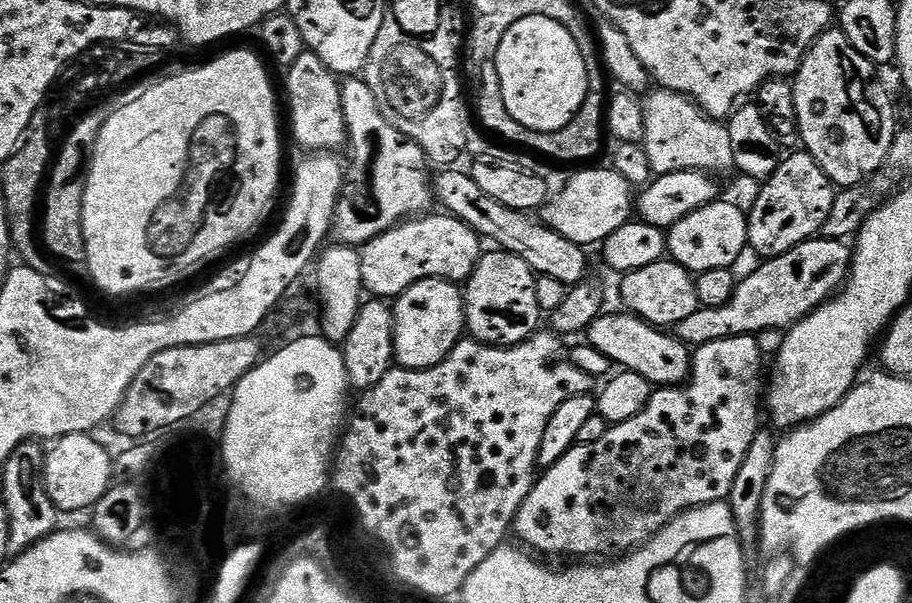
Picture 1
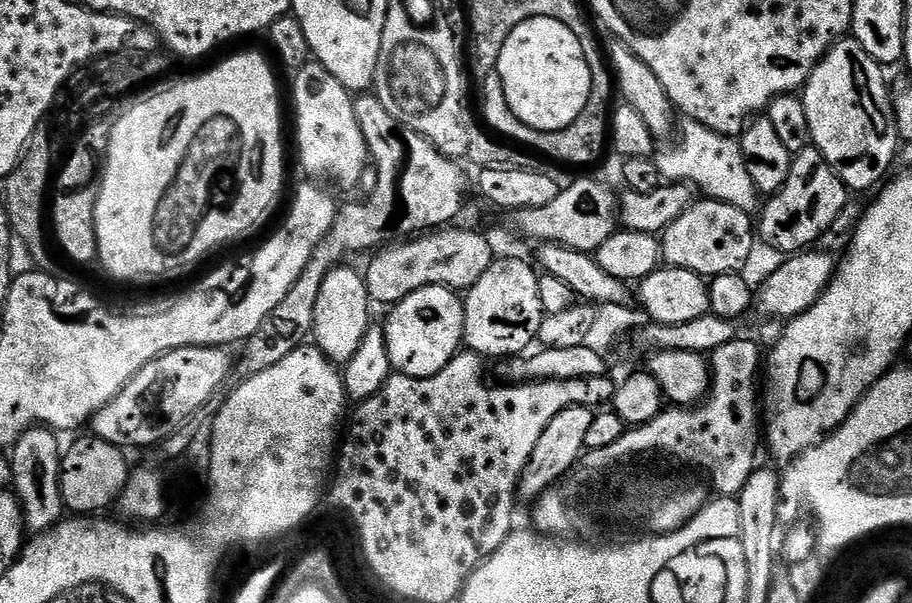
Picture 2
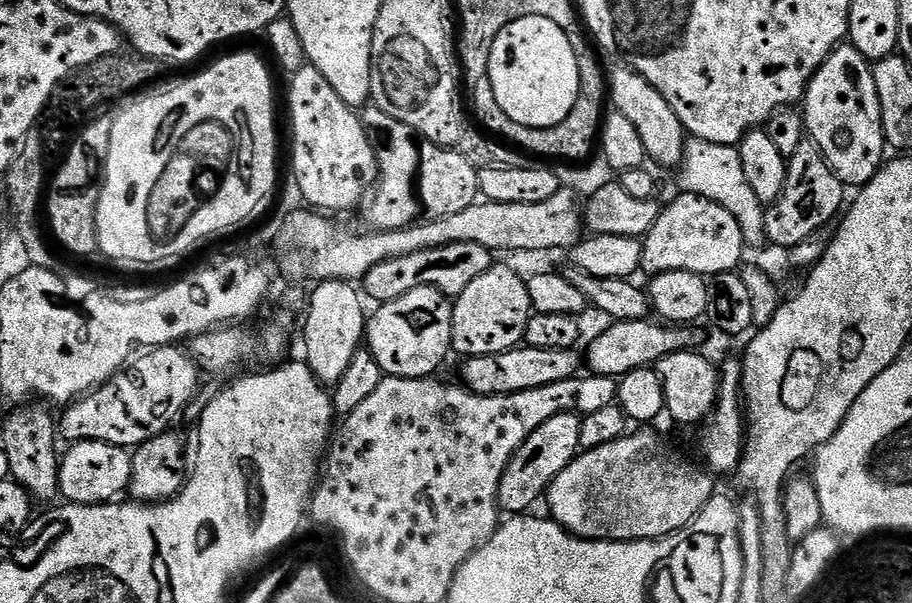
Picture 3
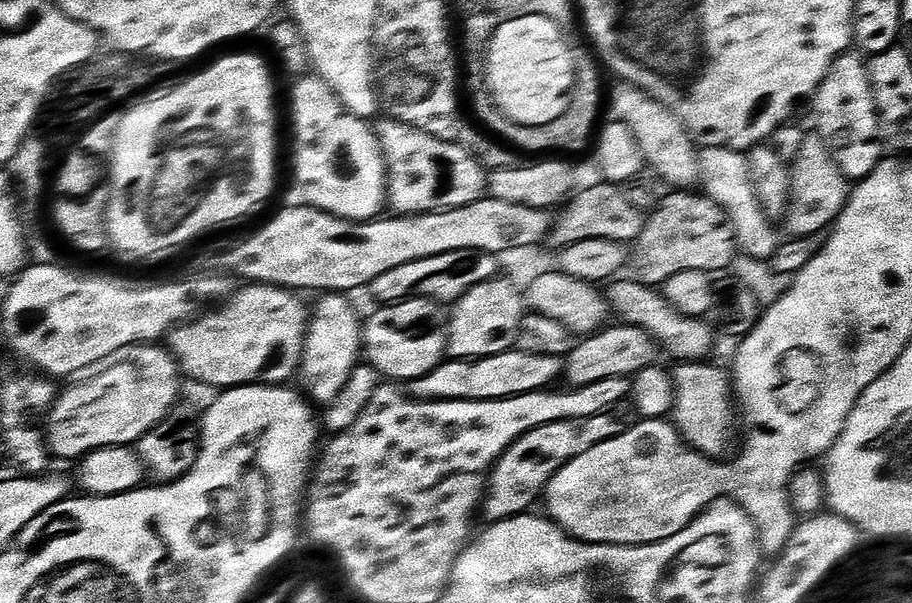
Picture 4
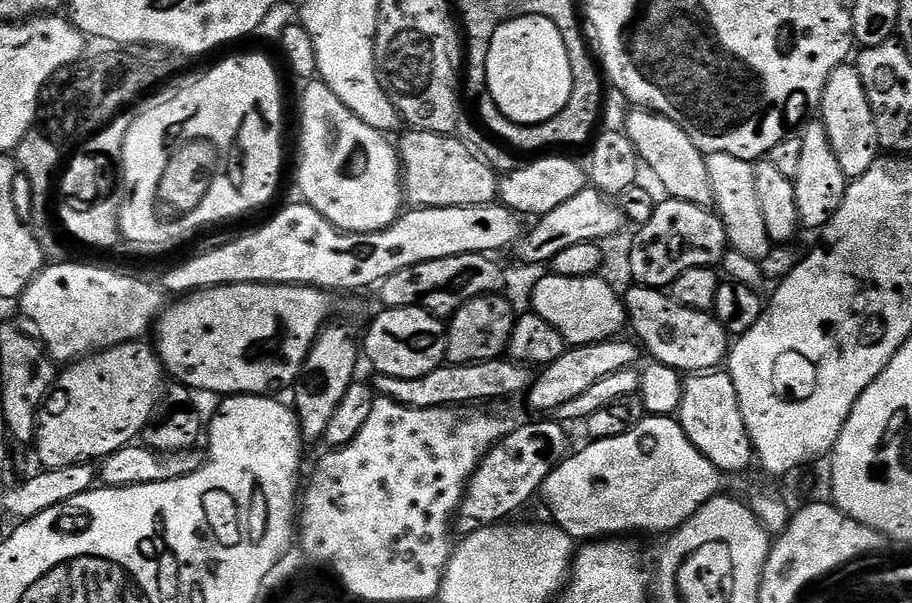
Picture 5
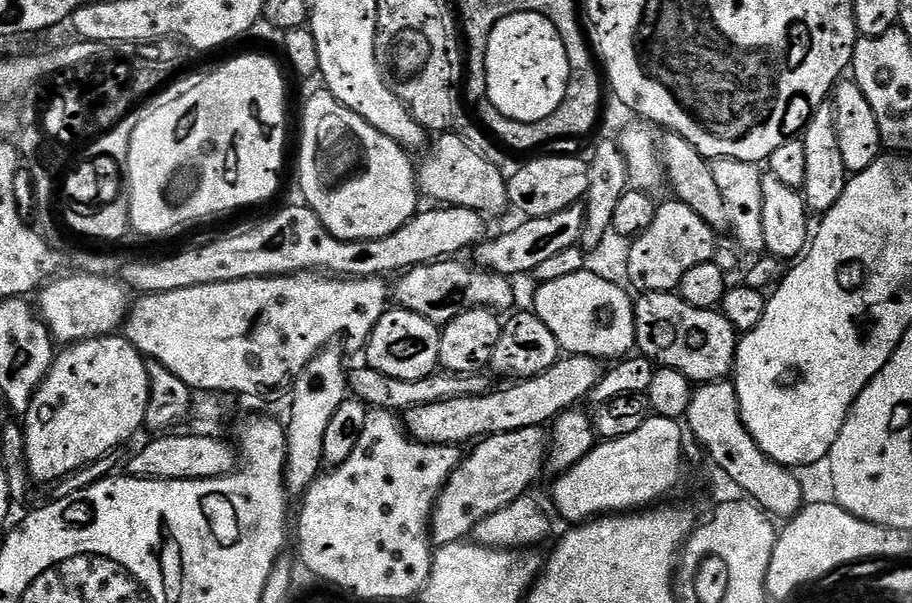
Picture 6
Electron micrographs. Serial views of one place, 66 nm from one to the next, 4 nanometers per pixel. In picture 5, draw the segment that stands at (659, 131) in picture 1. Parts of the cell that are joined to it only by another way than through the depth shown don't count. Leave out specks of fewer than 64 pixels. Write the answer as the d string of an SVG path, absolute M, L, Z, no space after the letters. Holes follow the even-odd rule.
M707 154L706 170L710 174L710 186L714 186L714 208L728 235L728 247L745 258L761 262L774 247L770 234L766 234L766 218L762 218L762 206L758 203L758 189L754 186L753 161L734 158L734 154Z

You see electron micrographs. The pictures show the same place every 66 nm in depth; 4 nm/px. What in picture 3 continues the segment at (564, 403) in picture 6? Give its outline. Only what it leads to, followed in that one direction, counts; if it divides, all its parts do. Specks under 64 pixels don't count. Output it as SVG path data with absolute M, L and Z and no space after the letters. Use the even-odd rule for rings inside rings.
M652 318L617 320L607 326L609 328L605 332L598 333L588 344L586 368L593 376L619 378L639 368L650 368L675 352L699 349L701 347L699 344L704 340L703 334L698 330L699 327L665 326Z

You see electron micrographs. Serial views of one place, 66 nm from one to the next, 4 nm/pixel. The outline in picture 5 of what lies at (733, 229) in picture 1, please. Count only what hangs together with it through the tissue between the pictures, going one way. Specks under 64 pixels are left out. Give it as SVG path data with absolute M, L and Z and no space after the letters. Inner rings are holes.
M664 198L657 203L650 222L635 229L636 237L632 240L632 249L628 252L628 268L637 285L642 288L667 289L686 270L695 268L716 268L721 263L724 253L729 250L728 235L719 215L712 208L703 208L694 202L682 202Z

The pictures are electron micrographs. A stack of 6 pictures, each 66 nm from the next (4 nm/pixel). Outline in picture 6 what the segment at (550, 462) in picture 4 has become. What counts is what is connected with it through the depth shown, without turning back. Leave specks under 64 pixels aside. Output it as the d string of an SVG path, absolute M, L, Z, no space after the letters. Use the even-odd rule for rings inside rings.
M543 427L494 433L483 437L472 453L448 475L436 505L432 507L430 539L433 545L459 544L475 533L487 516L512 504L529 491L540 471L546 468L549 437Z

